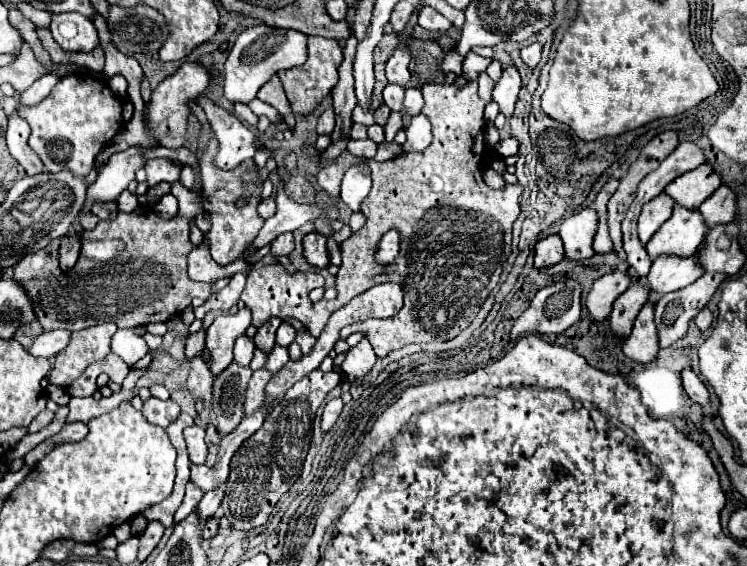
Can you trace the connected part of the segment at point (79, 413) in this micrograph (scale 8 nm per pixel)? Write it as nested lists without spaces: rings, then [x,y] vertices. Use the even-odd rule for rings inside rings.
[[[139,369],[139,371],[129,371],[129,375],[127,375],[127,379],[123,381],[123,389],[119,391],[119,393],[113,393],[111,397],[107,397],[107,399],[101,399],[101,401],[95,401],[93,397],[83,397],[83,399],[79,399],[79,397],[73,397],[71,401],[69,401],[69,417],[67,417],[67,421],[83,421],[83,423],[87,423],[93,415],[101,415],[101,413],[107,413],[107,411],[111,411],[111,409],[115,409],[121,401],[129,401],[131,397],[133,397],[133,387],[135,387],[135,383],[137,383],[137,379],[141,377],[145,373],[145,369]]]

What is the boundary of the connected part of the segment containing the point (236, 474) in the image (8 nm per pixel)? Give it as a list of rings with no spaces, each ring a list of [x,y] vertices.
[[[315,369],[307,373],[285,393],[285,399],[267,415],[263,427],[237,449],[231,459],[231,475],[227,479],[225,497],[221,503],[223,515],[235,529],[249,531],[261,527],[269,519],[279,497],[287,493],[289,487],[297,481],[303,459],[309,451],[315,411],[328,393],[340,383],[341,375],[333,370],[324,373],[321,369]]]

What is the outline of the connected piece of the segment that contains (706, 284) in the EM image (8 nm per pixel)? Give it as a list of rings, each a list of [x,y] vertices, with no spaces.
[[[703,273],[695,283],[663,295],[655,305],[655,327],[661,349],[671,347],[685,337],[689,321],[707,305],[725,275]]]

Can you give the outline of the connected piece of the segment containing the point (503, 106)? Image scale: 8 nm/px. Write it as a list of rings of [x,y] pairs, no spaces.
[[[507,67],[507,69],[503,71],[503,75],[501,75],[501,79],[497,81],[495,91],[493,91],[493,101],[499,105],[499,111],[501,111],[505,117],[511,117],[511,115],[513,115],[519,89],[521,89],[519,71],[517,71],[515,67]]]

